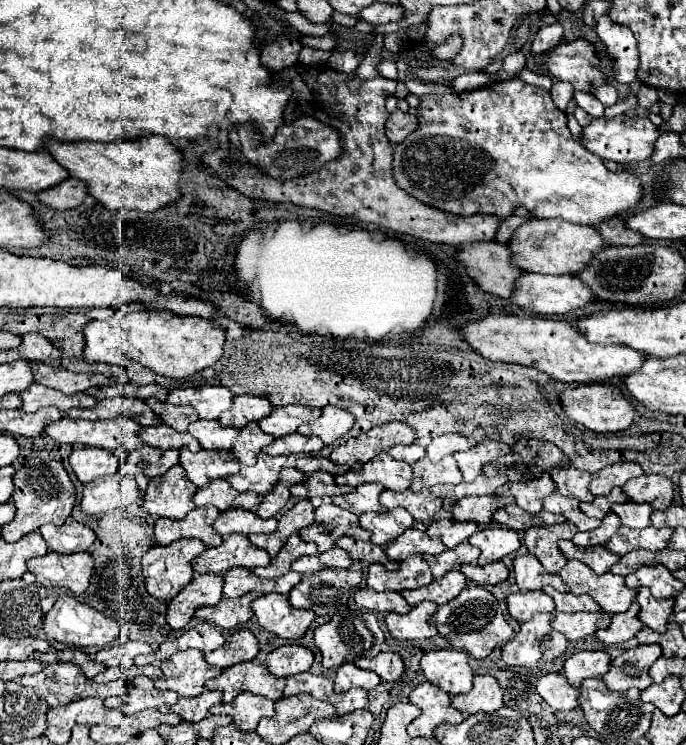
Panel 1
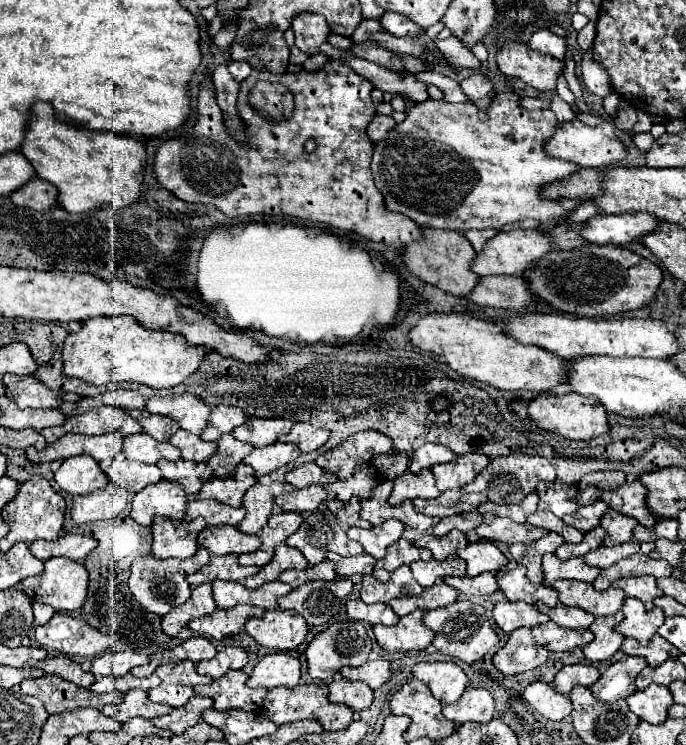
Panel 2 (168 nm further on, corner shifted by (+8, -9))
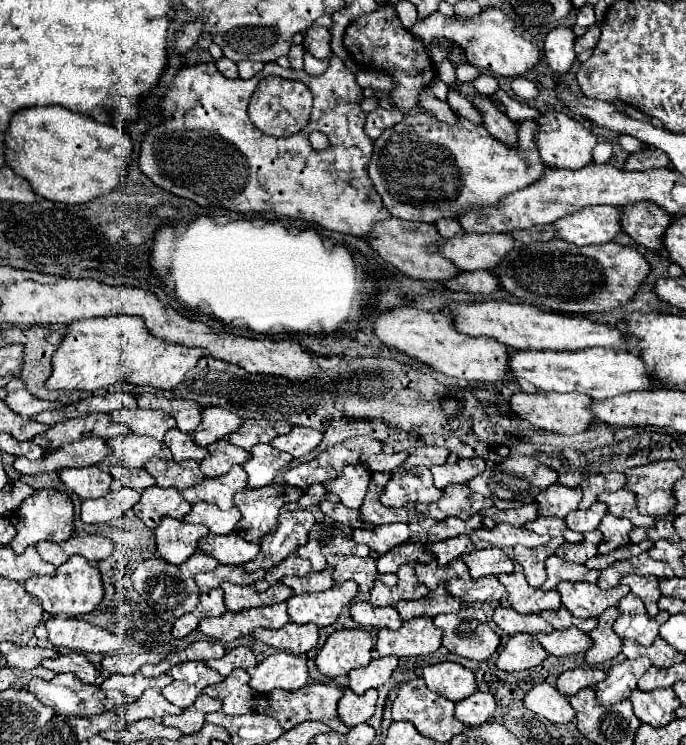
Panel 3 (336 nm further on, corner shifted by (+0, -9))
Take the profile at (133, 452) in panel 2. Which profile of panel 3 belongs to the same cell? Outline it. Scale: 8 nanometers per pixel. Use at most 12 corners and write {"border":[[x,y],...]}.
{"border":[[136,434],[110,440],[102,466],[142,468],[164,442]]}

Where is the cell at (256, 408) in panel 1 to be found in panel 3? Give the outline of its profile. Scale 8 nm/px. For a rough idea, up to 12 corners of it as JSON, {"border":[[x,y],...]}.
{"border":[[204,408],[194,442],[210,446],[242,420],[224,408]]}

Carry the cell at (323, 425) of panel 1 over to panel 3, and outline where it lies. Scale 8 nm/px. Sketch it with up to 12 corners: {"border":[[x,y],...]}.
{"border":[[294,426],[270,446],[300,458],[322,440],[314,428]]}

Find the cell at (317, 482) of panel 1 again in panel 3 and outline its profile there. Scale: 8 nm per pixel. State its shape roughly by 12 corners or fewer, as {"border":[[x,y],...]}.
{"border":[[313,484],[298,502],[288,504],[288,510],[308,508],[327,498],[323,484]]}

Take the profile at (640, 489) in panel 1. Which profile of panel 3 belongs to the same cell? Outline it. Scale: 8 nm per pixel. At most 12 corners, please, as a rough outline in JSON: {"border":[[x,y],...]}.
{"border":[[626,488],[600,494],[608,514],[650,528],[652,516],[638,514],[636,496]]}

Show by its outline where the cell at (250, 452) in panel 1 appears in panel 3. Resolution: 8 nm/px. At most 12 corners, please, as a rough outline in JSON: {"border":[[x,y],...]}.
{"border":[[228,440],[210,444],[210,456],[200,462],[204,476],[226,474],[244,464],[250,452]]}

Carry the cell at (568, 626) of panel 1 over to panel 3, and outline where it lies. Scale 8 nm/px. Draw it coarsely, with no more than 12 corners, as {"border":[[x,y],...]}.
{"border":[[576,628],[536,634],[552,656],[580,654],[592,646]]}

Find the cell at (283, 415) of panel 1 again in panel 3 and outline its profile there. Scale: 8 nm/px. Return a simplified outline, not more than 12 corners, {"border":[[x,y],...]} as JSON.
{"border":[[244,420],[228,442],[250,450],[258,442],[272,442],[274,424]]}

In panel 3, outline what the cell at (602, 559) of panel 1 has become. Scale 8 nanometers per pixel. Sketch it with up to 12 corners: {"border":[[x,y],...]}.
{"border":[[558,556],[546,560],[548,580],[552,590],[564,580],[596,582],[598,570],[566,562]]}

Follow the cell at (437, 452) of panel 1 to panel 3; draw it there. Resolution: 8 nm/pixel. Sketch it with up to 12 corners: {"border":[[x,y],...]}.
{"border":[[438,446],[416,448],[404,468],[444,464],[446,448]]}

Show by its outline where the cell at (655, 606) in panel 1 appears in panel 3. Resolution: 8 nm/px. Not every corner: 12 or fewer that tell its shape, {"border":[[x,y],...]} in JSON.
{"border":[[632,592],[620,600],[612,626],[620,638],[650,646],[670,618],[648,616]]}

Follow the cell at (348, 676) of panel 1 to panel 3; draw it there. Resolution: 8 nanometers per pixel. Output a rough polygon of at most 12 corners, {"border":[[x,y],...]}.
{"border":[[344,690],[338,718],[354,728],[374,714],[378,692]]}

